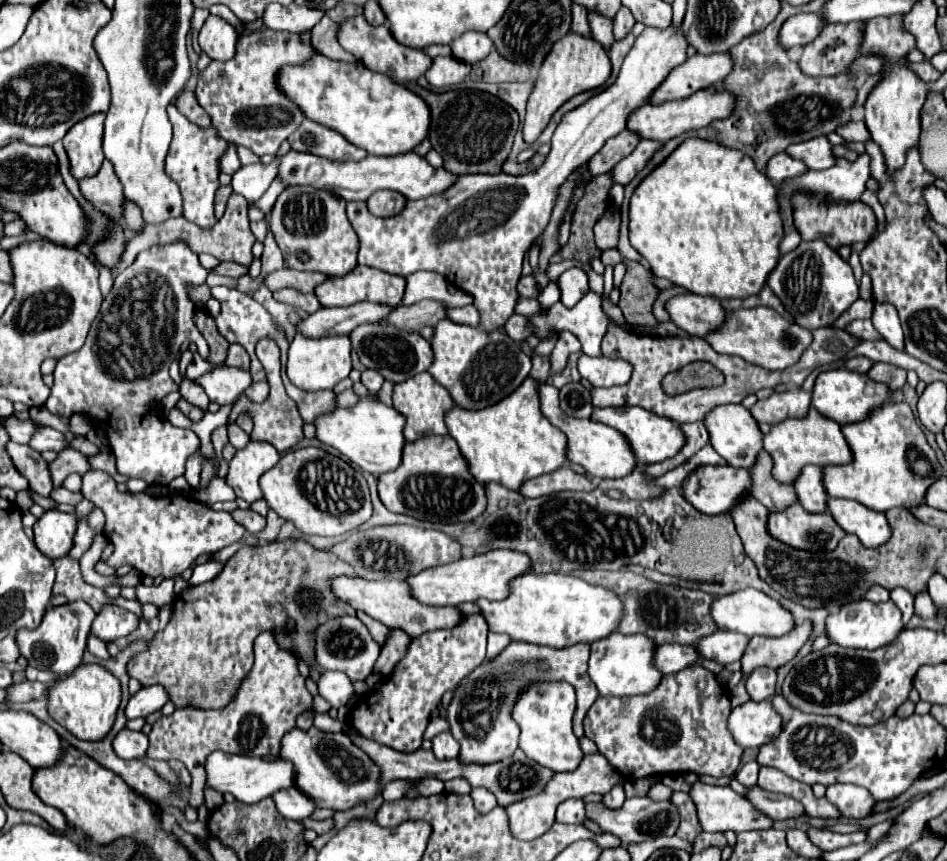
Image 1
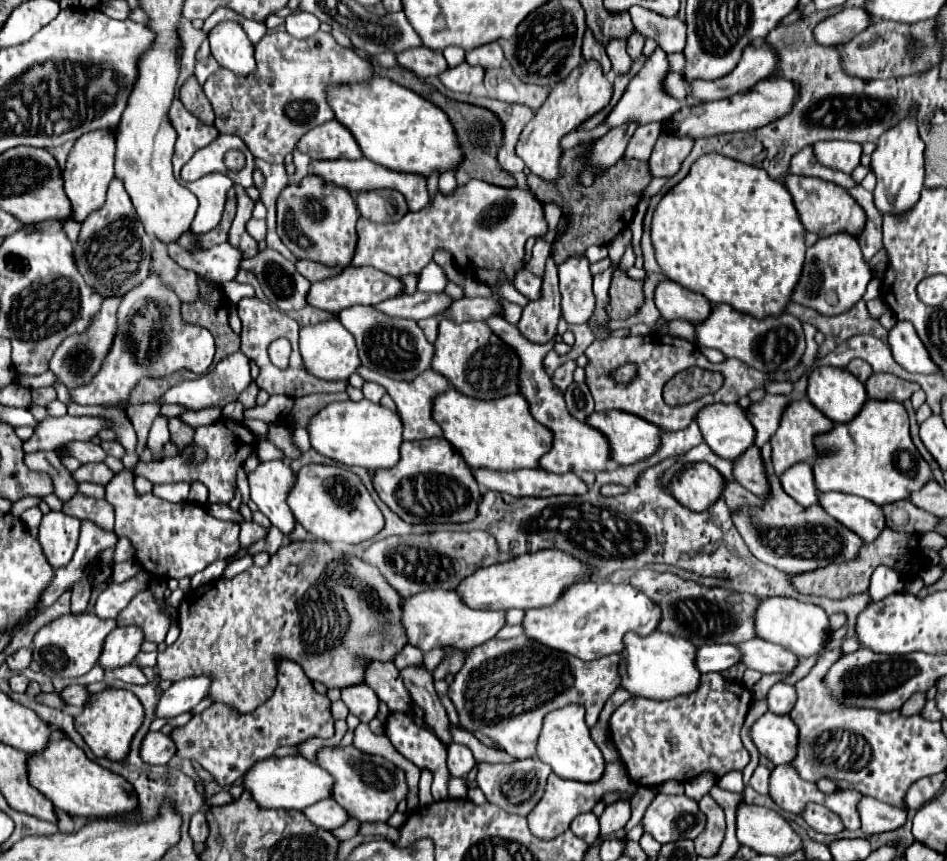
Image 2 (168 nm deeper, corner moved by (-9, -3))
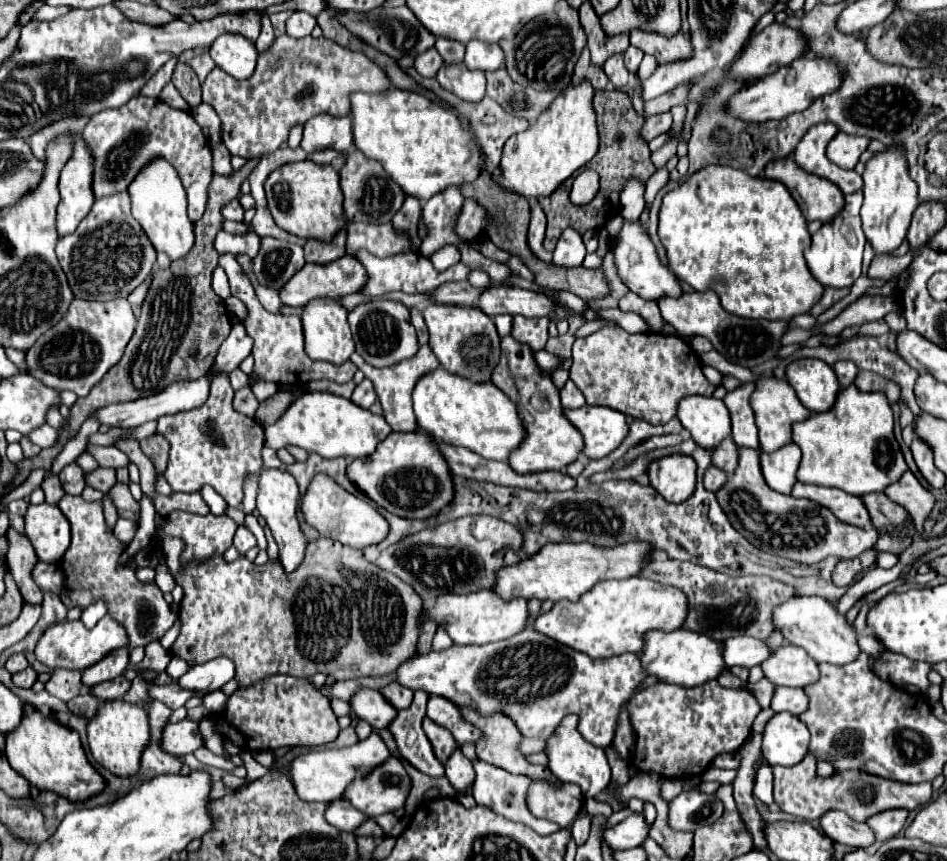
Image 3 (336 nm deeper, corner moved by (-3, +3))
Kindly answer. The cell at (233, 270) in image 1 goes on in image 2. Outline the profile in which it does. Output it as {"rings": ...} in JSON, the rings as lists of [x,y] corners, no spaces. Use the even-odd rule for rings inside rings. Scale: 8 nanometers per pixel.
{"rings":[[[297,261],[297,271],[301,275],[305,275],[305,279],[309,279],[311,283],[319,281],[319,279],[327,279],[327,277],[335,277],[341,269],[335,267],[335,269],[329,269],[321,263],[313,263],[313,261]]]}

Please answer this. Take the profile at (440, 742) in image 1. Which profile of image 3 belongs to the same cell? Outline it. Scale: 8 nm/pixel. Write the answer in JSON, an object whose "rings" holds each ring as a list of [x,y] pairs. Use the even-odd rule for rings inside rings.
{"rings":[[[457,749],[457,751],[449,757],[449,761],[447,761],[447,765],[445,765],[445,775],[447,775],[449,783],[453,785],[453,789],[455,789],[457,793],[465,793],[465,791],[471,789],[473,783],[475,783],[473,765],[471,765],[471,761],[461,753],[461,749]]]}

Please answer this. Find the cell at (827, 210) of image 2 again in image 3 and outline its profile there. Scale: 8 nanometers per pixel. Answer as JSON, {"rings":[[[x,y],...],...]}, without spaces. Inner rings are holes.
{"rings":[[[785,157],[779,161],[771,161],[771,165],[765,165],[765,177],[781,181],[791,191],[807,221],[819,219],[821,223],[827,223],[845,205],[843,193],[835,189],[831,181],[803,171],[793,161],[793,157]]]}

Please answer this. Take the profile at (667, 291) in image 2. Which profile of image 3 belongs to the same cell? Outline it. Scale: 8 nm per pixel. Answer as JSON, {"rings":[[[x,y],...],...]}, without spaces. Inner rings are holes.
{"rings":[[[623,221],[623,227],[619,231],[619,239],[613,247],[613,257],[615,257],[613,261],[615,261],[615,269],[617,269],[619,279],[639,297],[655,301],[655,299],[667,297],[667,295],[669,297],[681,295],[681,287],[679,287],[677,277],[665,265],[661,265],[657,251],[655,251],[655,245],[653,245],[647,229],[641,225],[641,221],[635,221],[635,223]]]}

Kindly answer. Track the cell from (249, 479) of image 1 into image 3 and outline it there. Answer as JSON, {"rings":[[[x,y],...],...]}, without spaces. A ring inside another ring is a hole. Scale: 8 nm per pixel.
{"rings":[[[263,469],[259,475],[259,491],[257,491],[257,511],[265,519],[267,527],[271,529],[277,545],[279,545],[279,561],[285,569],[285,573],[293,573],[305,557],[307,539],[301,531],[299,519],[297,519],[297,507],[299,507],[299,487],[297,481],[291,477],[291,473],[281,469]]]}

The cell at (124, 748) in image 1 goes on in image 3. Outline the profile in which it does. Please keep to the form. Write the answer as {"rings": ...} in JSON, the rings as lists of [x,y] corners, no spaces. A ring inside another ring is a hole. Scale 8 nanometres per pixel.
{"rings":[[[183,719],[179,723],[171,723],[163,733],[163,749],[177,757],[187,753],[195,753],[203,747],[203,735],[199,731],[199,723],[191,719]]]}

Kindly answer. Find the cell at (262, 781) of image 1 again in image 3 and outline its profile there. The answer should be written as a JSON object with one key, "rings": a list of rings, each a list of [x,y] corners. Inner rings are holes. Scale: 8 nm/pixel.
{"rings":[[[373,731],[365,741],[359,741],[351,747],[343,747],[343,749],[313,749],[307,751],[299,757],[295,757],[291,761],[291,781],[295,785],[297,795],[303,801],[335,801],[343,795],[343,791],[347,789],[347,785],[351,785],[351,781],[361,775],[367,777],[367,773],[371,773],[371,769],[379,767],[383,761],[387,761],[391,757],[389,749],[385,747],[383,739]]]}

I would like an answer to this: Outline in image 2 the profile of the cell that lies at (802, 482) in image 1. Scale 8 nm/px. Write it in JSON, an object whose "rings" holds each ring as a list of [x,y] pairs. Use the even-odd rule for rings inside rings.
{"rings":[[[795,463],[779,479],[781,479],[785,493],[791,495],[799,505],[803,505],[803,507],[817,505],[819,491],[815,487],[811,463]]]}

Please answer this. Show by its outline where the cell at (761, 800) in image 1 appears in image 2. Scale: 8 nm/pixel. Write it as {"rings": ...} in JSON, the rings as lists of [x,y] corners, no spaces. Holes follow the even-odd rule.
{"rings":[[[807,803],[805,811],[801,811],[799,815],[811,829],[819,831],[819,833],[839,833],[843,831],[843,823],[837,815],[833,815],[833,811],[829,811],[823,805],[815,805],[815,803]]]}

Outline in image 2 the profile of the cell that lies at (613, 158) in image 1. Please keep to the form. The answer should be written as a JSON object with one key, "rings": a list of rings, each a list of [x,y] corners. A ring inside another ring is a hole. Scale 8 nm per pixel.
{"rings":[[[649,123],[643,125],[635,131],[633,139],[629,141],[629,147],[625,149],[623,159],[639,159],[639,161],[647,161],[651,155],[651,149],[657,141],[657,137],[663,131],[663,123]]]}

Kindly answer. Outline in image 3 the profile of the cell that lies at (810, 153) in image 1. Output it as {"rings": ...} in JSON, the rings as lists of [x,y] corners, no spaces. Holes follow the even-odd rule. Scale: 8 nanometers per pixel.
{"rings":[[[839,133],[835,137],[835,141],[829,143],[827,147],[827,157],[843,167],[843,169],[853,169],[859,163],[859,157],[863,151],[867,151],[869,147],[869,137],[859,137],[859,135],[847,135],[847,133]]]}

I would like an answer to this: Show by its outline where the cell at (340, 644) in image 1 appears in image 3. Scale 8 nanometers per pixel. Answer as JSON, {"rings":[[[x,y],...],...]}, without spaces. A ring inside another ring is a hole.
{"rings":[[[391,683],[391,685],[383,687],[381,693],[383,693],[383,697],[385,697],[395,709],[407,709],[407,707],[411,705],[411,701],[413,701],[413,691],[407,689],[407,687],[403,687],[403,685]]]}

